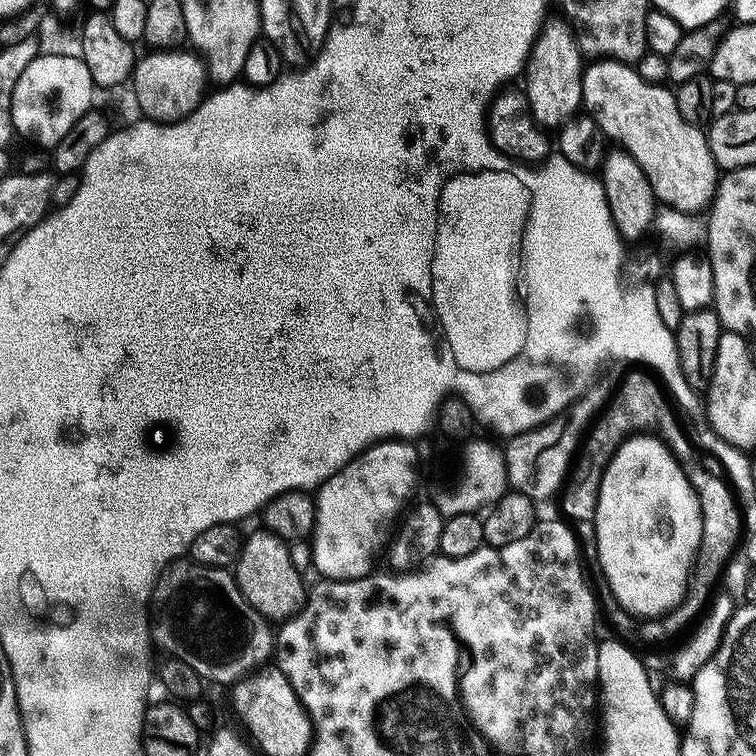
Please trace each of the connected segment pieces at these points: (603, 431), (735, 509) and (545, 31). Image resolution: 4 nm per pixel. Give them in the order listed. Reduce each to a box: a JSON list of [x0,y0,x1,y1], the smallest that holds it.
[[559,371,674,521],[639,439,742,644],[522,19,585,130]]

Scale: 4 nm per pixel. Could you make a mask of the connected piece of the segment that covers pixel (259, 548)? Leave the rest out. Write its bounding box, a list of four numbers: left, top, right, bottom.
[234,531,306,622]

